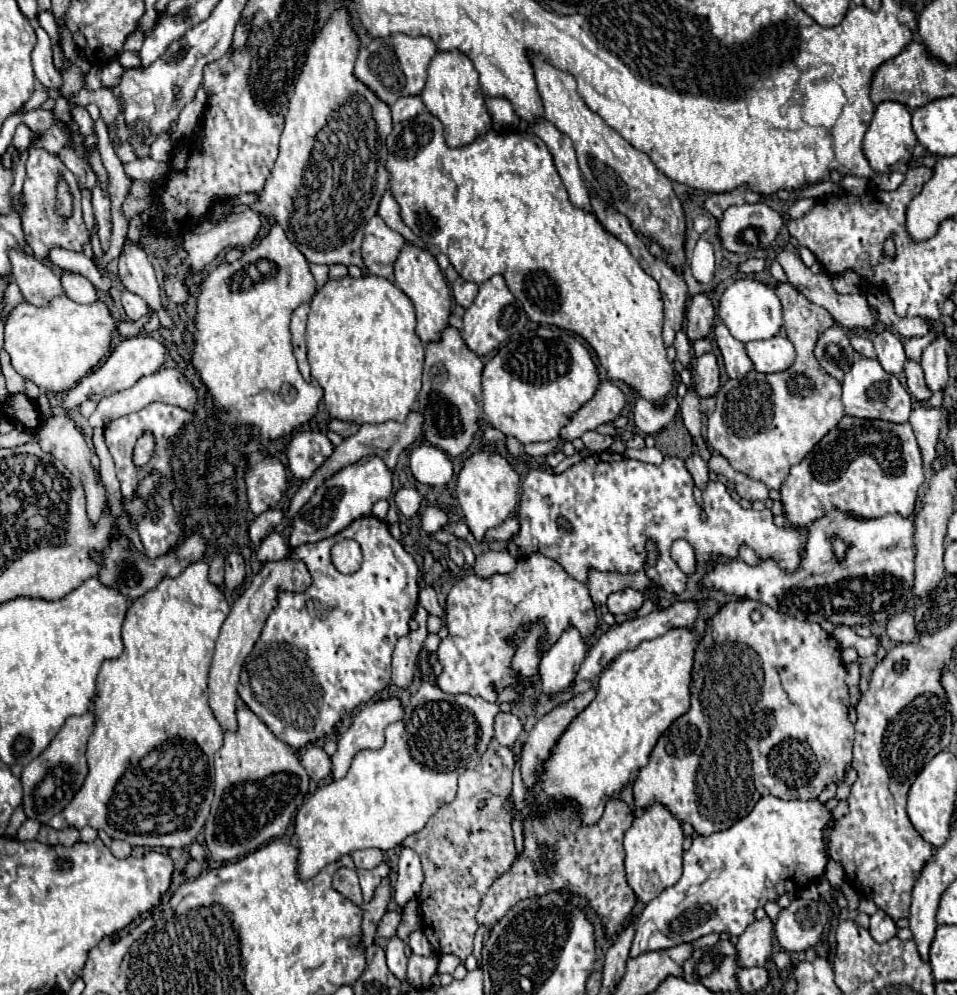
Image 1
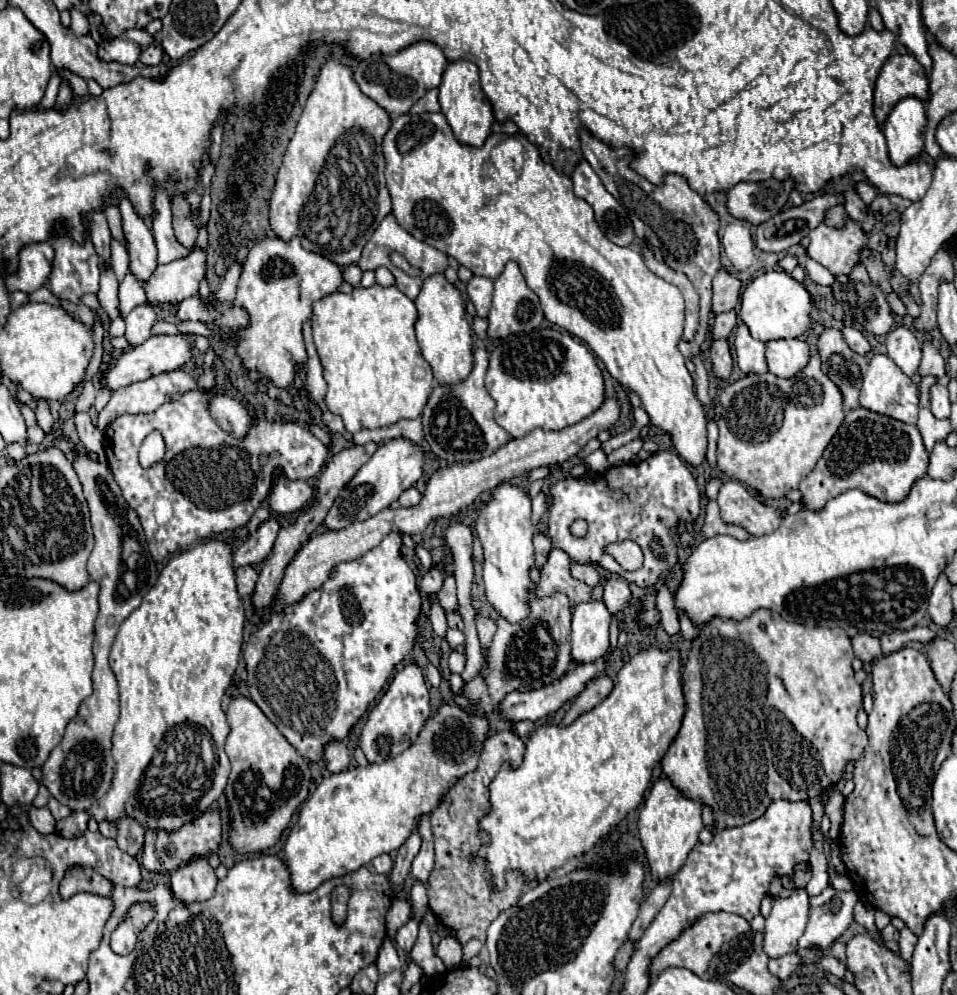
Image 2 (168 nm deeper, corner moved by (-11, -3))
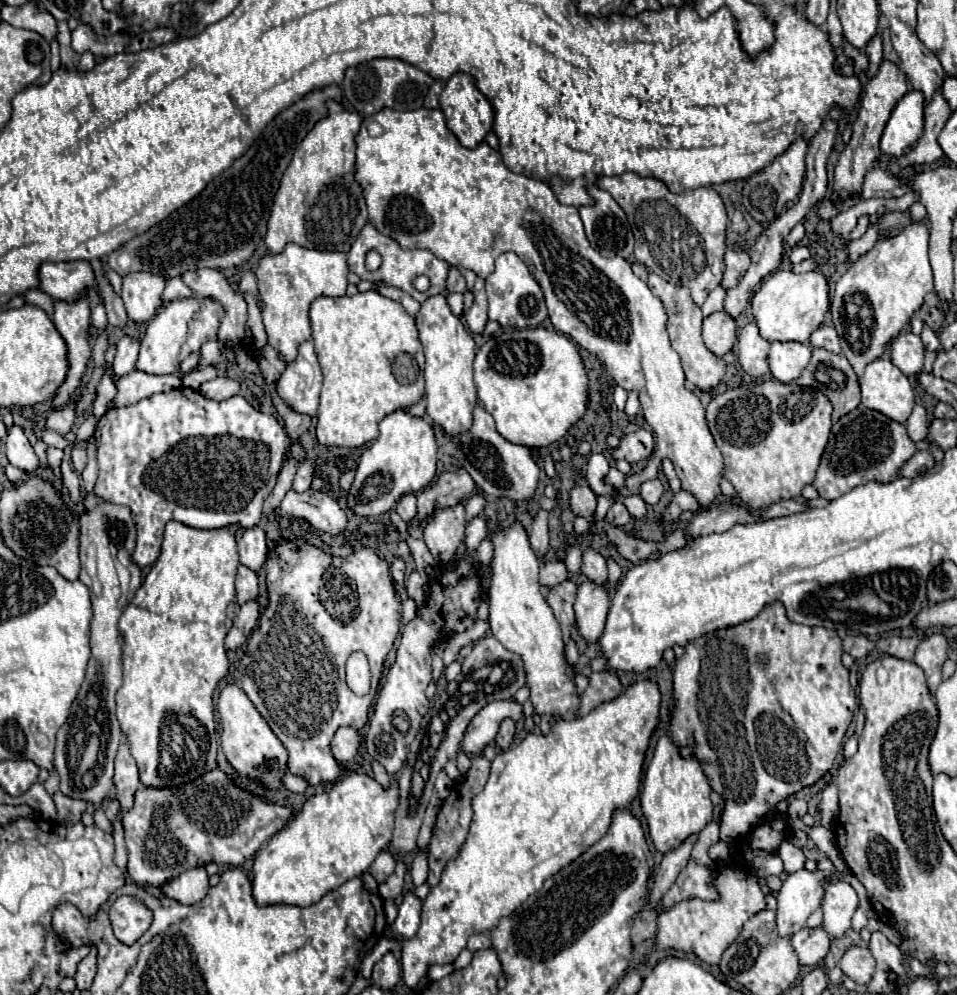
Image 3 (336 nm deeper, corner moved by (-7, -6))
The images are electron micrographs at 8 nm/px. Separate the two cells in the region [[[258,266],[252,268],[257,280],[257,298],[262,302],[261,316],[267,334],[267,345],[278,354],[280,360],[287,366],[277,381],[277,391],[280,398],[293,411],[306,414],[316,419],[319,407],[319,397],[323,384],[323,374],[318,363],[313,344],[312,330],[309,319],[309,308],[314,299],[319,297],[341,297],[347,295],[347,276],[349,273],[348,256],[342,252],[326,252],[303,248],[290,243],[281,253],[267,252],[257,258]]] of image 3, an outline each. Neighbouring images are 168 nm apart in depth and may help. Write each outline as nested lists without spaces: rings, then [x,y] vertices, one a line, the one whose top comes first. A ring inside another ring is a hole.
[[[290,243],[281,253],[267,252],[257,258],[258,266],[252,268],[257,280],[257,298],[262,302],[261,316],[271,346],[283,363],[293,362],[298,347],[311,339],[309,308],[319,297],[347,295],[348,256],[342,252],[326,252],[303,248]]]
[[[313,339],[305,340],[298,347],[295,360],[287,364],[277,381],[278,395],[293,411],[316,419],[322,384]]]

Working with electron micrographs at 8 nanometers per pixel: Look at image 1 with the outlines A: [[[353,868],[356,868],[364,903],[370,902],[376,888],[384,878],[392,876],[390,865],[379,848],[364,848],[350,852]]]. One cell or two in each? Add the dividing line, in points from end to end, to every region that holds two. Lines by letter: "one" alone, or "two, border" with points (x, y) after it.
A: two, border (384, 860), (371, 869), (356, 869)

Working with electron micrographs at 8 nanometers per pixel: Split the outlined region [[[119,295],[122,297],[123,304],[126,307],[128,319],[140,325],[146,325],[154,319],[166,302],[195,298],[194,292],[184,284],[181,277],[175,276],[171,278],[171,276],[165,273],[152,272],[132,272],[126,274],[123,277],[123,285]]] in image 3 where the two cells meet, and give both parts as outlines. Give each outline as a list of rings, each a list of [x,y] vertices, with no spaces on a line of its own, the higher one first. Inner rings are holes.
[[[132,272],[123,277],[121,293],[128,319],[146,325],[154,319],[165,301],[162,299],[165,286],[171,276],[165,273]]]
[[[175,276],[171,278],[171,280],[168,281],[168,285],[164,288],[162,294],[163,301],[169,302],[171,300],[183,300],[187,298],[195,298],[191,288],[184,284],[181,277]]]

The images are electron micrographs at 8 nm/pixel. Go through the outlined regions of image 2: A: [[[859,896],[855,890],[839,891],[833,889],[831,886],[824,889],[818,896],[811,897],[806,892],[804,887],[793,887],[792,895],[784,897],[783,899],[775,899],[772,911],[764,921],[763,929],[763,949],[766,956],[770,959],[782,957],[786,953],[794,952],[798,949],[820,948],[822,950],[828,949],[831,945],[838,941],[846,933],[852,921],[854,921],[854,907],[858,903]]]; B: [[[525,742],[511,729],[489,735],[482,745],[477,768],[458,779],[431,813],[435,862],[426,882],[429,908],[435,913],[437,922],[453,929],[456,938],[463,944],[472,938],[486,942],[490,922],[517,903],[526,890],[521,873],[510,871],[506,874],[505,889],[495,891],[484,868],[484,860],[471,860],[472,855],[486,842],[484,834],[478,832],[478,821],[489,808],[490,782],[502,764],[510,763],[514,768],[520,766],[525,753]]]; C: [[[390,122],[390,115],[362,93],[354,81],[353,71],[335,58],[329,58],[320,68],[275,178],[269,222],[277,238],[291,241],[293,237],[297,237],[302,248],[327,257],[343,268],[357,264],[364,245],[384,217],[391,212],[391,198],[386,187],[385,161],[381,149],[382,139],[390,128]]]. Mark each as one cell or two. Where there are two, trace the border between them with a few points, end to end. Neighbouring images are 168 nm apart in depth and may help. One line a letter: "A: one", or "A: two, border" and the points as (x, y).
A: two, border (811, 897), (809, 899), (809, 916), (806, 926), (797, 940), (798, 947)
B: one
C: one

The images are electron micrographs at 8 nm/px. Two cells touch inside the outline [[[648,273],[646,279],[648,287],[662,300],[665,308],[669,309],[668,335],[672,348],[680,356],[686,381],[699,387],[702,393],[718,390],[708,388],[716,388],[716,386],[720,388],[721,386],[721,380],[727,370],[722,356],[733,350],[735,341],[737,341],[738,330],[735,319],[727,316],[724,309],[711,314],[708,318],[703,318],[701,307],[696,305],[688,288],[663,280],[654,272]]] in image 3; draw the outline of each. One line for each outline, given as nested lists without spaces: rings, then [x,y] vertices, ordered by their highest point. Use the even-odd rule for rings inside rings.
[[[649,271],[648,273],[649,275],[646,279],[648,287],[662,300],[665,308],[669,309],[668,335],[672,348],[680,356],[686,381],[691,382],[695,387],[699,387],[702,393],[718,390],[708,388],[716,388],[716,386],[720,388],[727,365],[723,359],[717,358],[704,345],[702,337],[703,312],[701,312],[701,307],[696,305],[690,290],[685,288],[685,286],[675,285],[663,280],[654,272]]]
[[[724,309],[708,318],[703,318],[702,337],[706,348],[717,358],[728,354],[737,341],[737,325],[735,319],[727,316]]]

